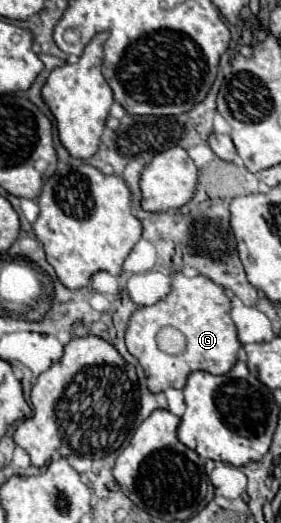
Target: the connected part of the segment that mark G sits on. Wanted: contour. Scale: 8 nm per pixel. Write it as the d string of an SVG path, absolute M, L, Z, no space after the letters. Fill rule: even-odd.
M177 272L173 274L173 286L171 292L167 294L167 298L163 298L161 302L153 304L153 306L145 306L145 308L137 308L129 320L127 332L125 332L125 344L127 350L137 358L137 362L143 366L145 376L147 376L147 388L157 394L163 392L167 388L183 388L185 380L191 372L195 370L205 370L211 374L227 374L233 364L237 362L237 352L239 352L239 340L237 340L237 330L233 320L229 320L229 312L231 312L231 304L229 298L225 296L223 288L219 284L215 284L213 280L205 278L205 276L195 276L195 278L187 278L185 274ZM163 326L173 326L177 330L181 330L187 338L187 348L177 348L171 354L159 350L157 346L157 332Z

